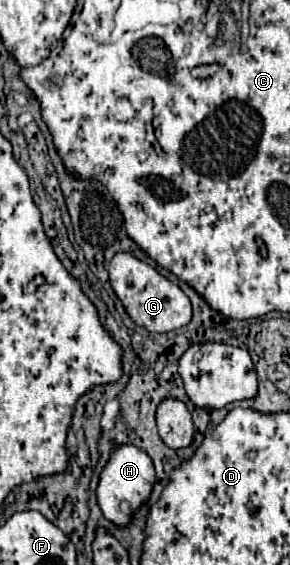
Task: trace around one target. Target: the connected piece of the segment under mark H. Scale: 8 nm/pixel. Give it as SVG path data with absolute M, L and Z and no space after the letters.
M117 445L111 453L111 459L107 461L107 465L103 467L99 475L97 501L103 515L119 527L127 525L131 519L131 513L137 511L137 507L143 501L147 501L153 489L153 483L155 483L155 469L153 469L151 457L135 445Z

